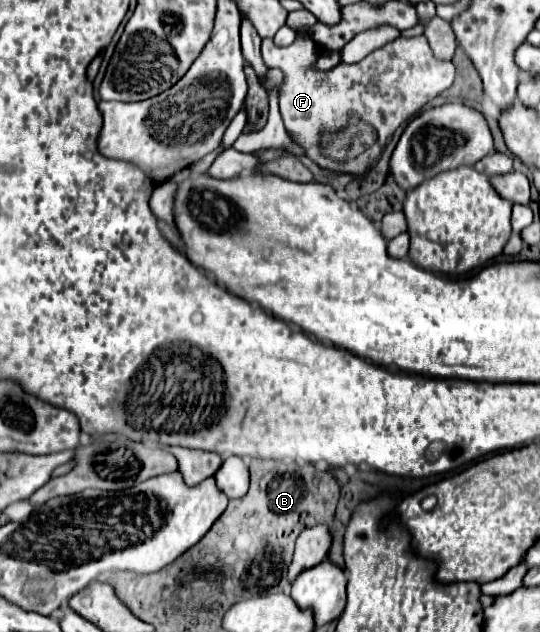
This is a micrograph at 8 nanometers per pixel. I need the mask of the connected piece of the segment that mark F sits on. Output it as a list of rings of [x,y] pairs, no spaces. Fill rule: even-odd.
[[[434,17],[428,23],[424,35],[398,37],[392,43],[366,55],[362,61],[350,65],[340,63],[330,71],[314,69],[314,63],[320,57],[320,49],[308,35],[298,35],[294,45],[290,47],[276,47],[272,39],[262,41],[265,65],[268,68],[276,68],[268,71],[268,83],[264,83],[264,87],[270,91],[274,85],[282,83],[280,115],[284,119],[286,131],[292,135],[294,143],[304,149],[304,155],[308,159],[312,159],[318,167],[328,169],[332,173],[346,173],[362,179],[374,167],[376,159],[386,147],[388,137],[392,137],[394,131],[412,115],[416,115],[428,101],[432,101],[438,93],[446,91],[452,85],[454,65],[452,61],[442,61],[442,59],[452,59],[456,49],[456,39],[450,23],[446,23],[440,17]],[[278,69],[284,73],[284,81]],[[352,117],[366,119],[376,129],[378,141],[354,161],[346,161],[346,163],[328,161],[326,157],[320,155],[318,149],[320,133],[326,129],[334,129],[334,131],[344,129]]]

